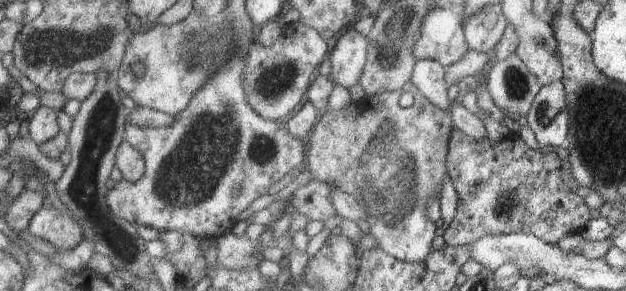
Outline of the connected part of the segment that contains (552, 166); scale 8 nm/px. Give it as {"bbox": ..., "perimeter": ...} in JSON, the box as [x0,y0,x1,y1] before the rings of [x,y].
{"bbox":[443,129,592,246],"perimeter":[[[453,129],[449,145],[449,177],[458,200],[456,215],[443,234],[447,246],[474,245],[484,236],[510,233],[532,234],[556,246],[562,237],[568,233],[578,234],[591,220],[592,211],[584,203],[583,197],[564,185],[560,177],[562,161],[553,150],[532,149],[518,133],[491,142],[488,136],[476,141],[458,129]]]}

